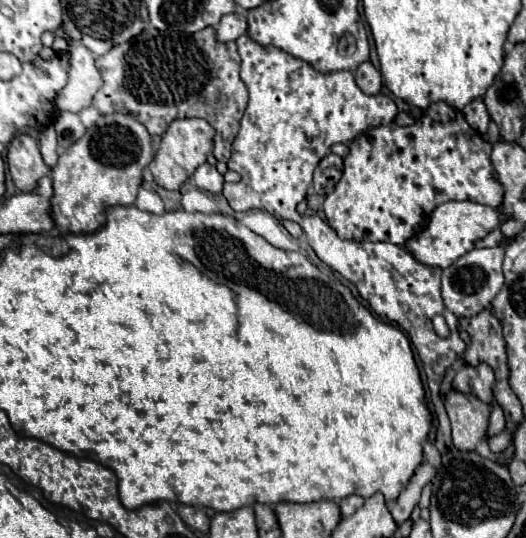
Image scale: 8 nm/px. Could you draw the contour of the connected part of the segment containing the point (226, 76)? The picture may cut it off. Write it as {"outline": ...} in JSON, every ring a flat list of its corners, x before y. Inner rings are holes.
{"outline":[[147,24,145,30,133,40,113,46,107,54,95,58,95,66,101,72,103,86,93,96,93,106,101,114,129,112,147,128,151,136,163,134,167,124,175,118,191,118,191,116,205,118,215,128,213,156,219,162,229,160,231,144,239,132,239,122,247,106,247,88,239,78,241,58,237,54,235,42,225,42,225,44,217,42,213,28,205,28,189,36,181,32,157,32,157,28]]}

